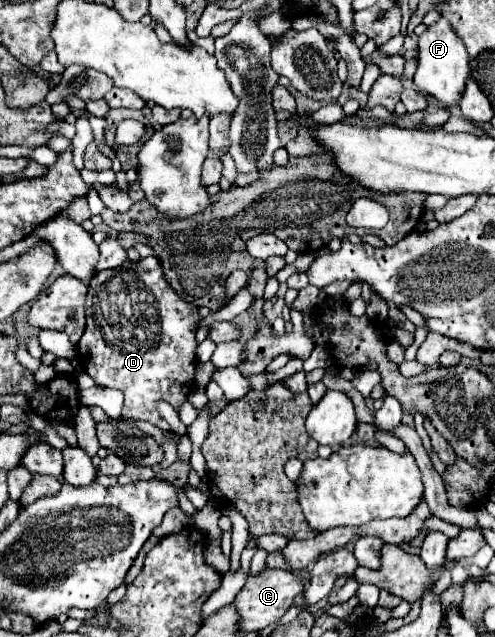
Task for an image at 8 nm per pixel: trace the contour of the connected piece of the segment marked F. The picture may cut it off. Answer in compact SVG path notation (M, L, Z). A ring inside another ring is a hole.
M440 17L418 37L418 69L414 75L414 83L418 91L426 91L428 95L436 97L442 105L450 107L462 99L464 83L470 73L468 61L470 57L462 45L462 39L454 35L452 25L444 17Z

